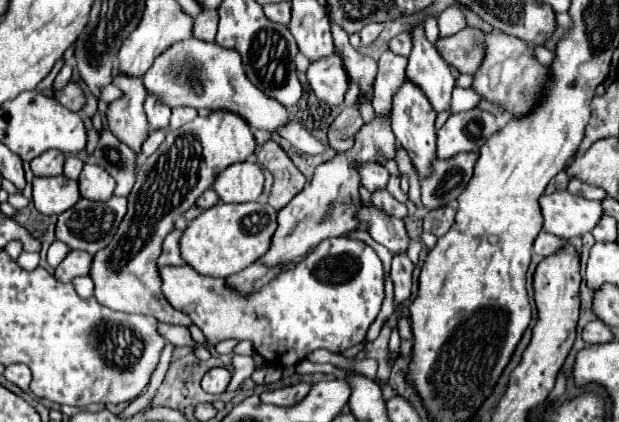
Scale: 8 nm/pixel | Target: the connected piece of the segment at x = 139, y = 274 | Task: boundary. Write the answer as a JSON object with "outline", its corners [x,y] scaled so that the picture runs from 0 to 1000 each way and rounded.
{"outline":[[[341,263],[334,277],[318,277],[309,291],[296,296],[289,306],[289,315],[273,310],[270,315],[270,334],[228,386],[228,400],[221,410],[221,429],[208,457],[208,486],[205,486],[205,509],[195,524],[189,557],[183,562],[183,576],[176,576],[173,585],[160,590],[150,604],[150,623],[147,623],[147,642],[144,656],[153,671],[150,699],[153,709],[186,737],[202,737],[202,742],[231,742],[231,746],[247,746],[254,761],[260,765],[273,765],[273,770],[309,770],[309,756],[279,732],[273,723],[273,713],[260,699],[260,656],[254,652],[254,609],[260,600],[260,576],[267,566],[267,557],[279,543],[279,524],[296,509],[305,491],[315,486],[318,467],[338,448],[344,438],[344,424],[354,405],[360,405],[363,396],[370,396],[373,386],[386,386],[402,377],[412,363],[412,325],[405,315],[402,291],[396,291],[396,282],[376,263]]]}

